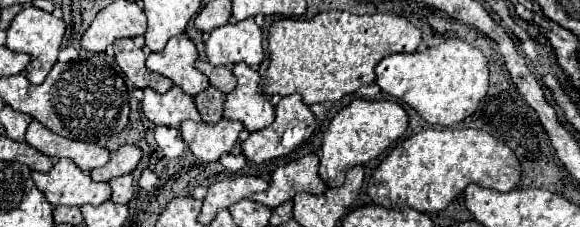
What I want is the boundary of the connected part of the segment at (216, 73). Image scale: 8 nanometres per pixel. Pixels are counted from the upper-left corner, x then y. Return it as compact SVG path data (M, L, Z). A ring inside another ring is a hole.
M196 61L196 67L210 79L210 85L214 87L236 87L236 77L232 75L230 67L216 67L208 61Z

